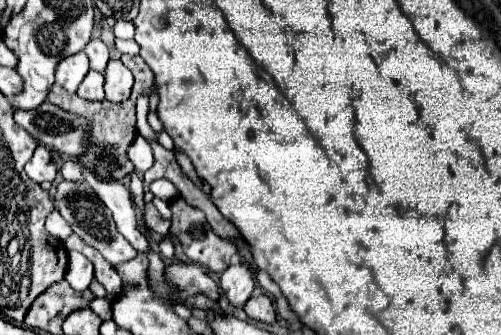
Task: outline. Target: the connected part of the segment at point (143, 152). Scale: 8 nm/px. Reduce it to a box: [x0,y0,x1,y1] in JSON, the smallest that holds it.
[126,134,154,172]

